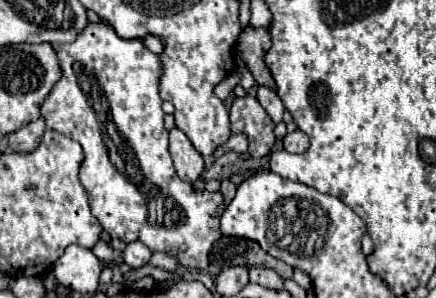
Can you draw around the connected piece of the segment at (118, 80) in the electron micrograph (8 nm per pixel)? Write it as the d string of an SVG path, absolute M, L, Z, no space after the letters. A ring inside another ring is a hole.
M89 23L87 29L83 33L79 33L79 37L73 41L73 43L65 43L65 45L57 45L57 57L59 57L59 65L61 65L61 71L63 71L63 77L61 81L53 87L53 91L49 93L49 97L45 99L45 103L41 105L41 117L45 117L47 121L47 129L55 129L67 137L71 137L73 141L81 143L83 147L83 153L85 153L85 161L81 165L81 185L85 187L87 195L89 195L89 205L91 205L91 213L99 219L101 227L111 235L111 237L117 237L125 243L129 241L141 241L145 243L151 251L163 251L171 257L177 259L179 265L183 267L189 267L189 269L207 269L209 265L209 249L211 245L221 237L221 229L219 229L219 217L221 213L227 209L225 205L225 199L219 191L215 193L209 193L209 191L197 191L191 183L179 179L179 175L175 173L173 169L173 161L171 161L171 155L167 151L167 129L163 125L163 109L161 109L161 97L159 97L159 75L161 75L161 61L159 61L159 55L151 53L141 39L121 39L115 29L111 29L111 25L107 23ZM111 119L111 129L101 129L101 123L103 121L109 121Z

